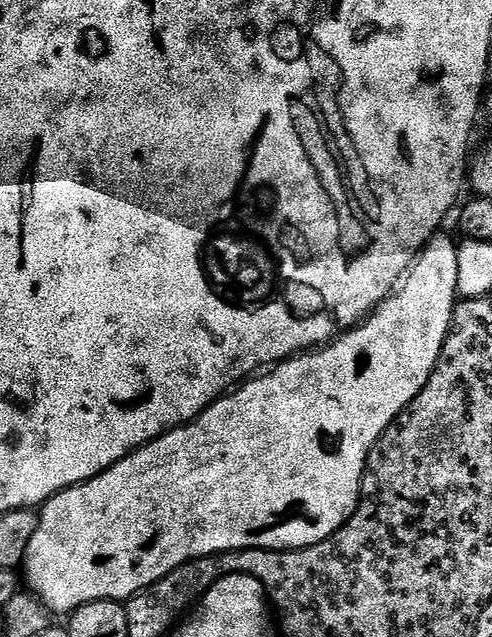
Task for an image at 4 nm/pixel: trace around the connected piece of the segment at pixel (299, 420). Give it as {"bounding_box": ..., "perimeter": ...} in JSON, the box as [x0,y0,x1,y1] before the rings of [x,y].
{"bounding_box":[21,234,459,614],"perimeter":[[[436,234],[428,240],[422,252],[403,273],[395,291],[386,296],[375,307],[375,311],[362,322],[348,327],[342,334],[336,335],[334,340],[320,347],[290,356],[288,360],[280,360],[270,370],[242,381],[234,390],[212,402],[200,416],[196,416],[188,424],[173,428],[170,432],[158,436],[156,440],[150,440],[142,448],[136,448],[124,460],[117,461],[112,468],[107,468],[92,480],[65,488],[51,497],[38,513],[39,525],[29,542],[21,565],[26,587],[34,592],[52,613],[70,614],[81,605],[98,600],[126,602],[153,582],[165,578],[165,574],[169,574],[177,566],[196,560],[198,556],[215,556],[218,552],[240,552],[246,548],[268,548],[274,552],[286,552],[293,548],[308,548],[341,530],[341,526],[346,524],[359,505],[363,474],[367,471],[367,459],[373,446],[384,430],[401,414],[401,410],[405,410],[405,406],[409,406],[409,402],[417,398],[425,382],[429,382],[445,346],[445,338],[451,333],[451,319],[459,296],[457,244],[443,235]]]}

